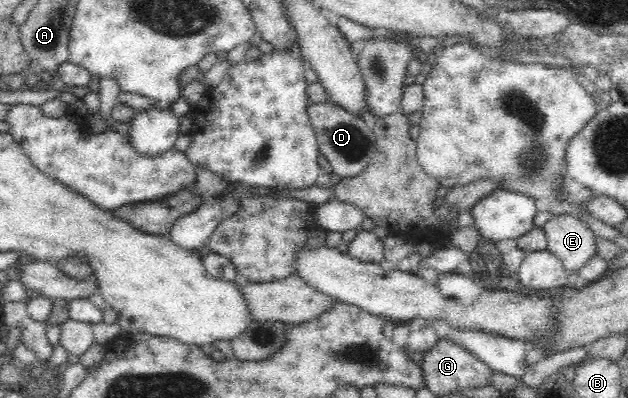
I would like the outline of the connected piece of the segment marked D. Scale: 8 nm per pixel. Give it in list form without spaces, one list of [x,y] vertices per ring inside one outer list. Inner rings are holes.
[[[309,102],[306,114],[317,139],[319,154],[327,158],[334,174],[340,178],[352,178],[371,163],[376,152],[376,138],[360,116],[357,117],[334,102],[316,104]]]

